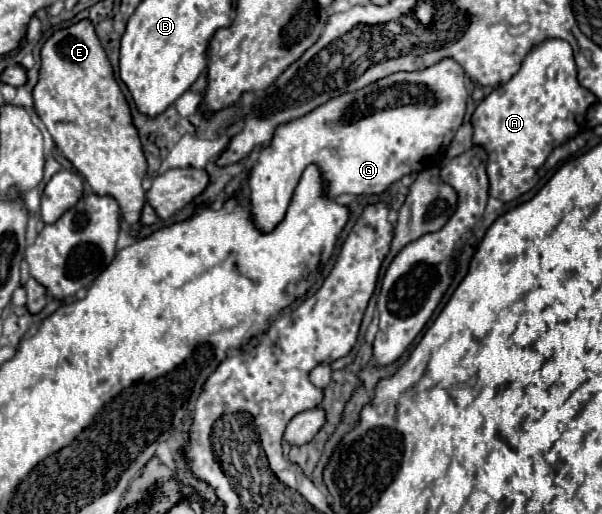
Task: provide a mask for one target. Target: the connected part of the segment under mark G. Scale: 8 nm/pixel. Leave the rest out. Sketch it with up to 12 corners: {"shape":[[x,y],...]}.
{"shape":[[446,57],[280,125],[250,171],[256,227],[304,167],[378,195],[438,165],[462,125]]}

